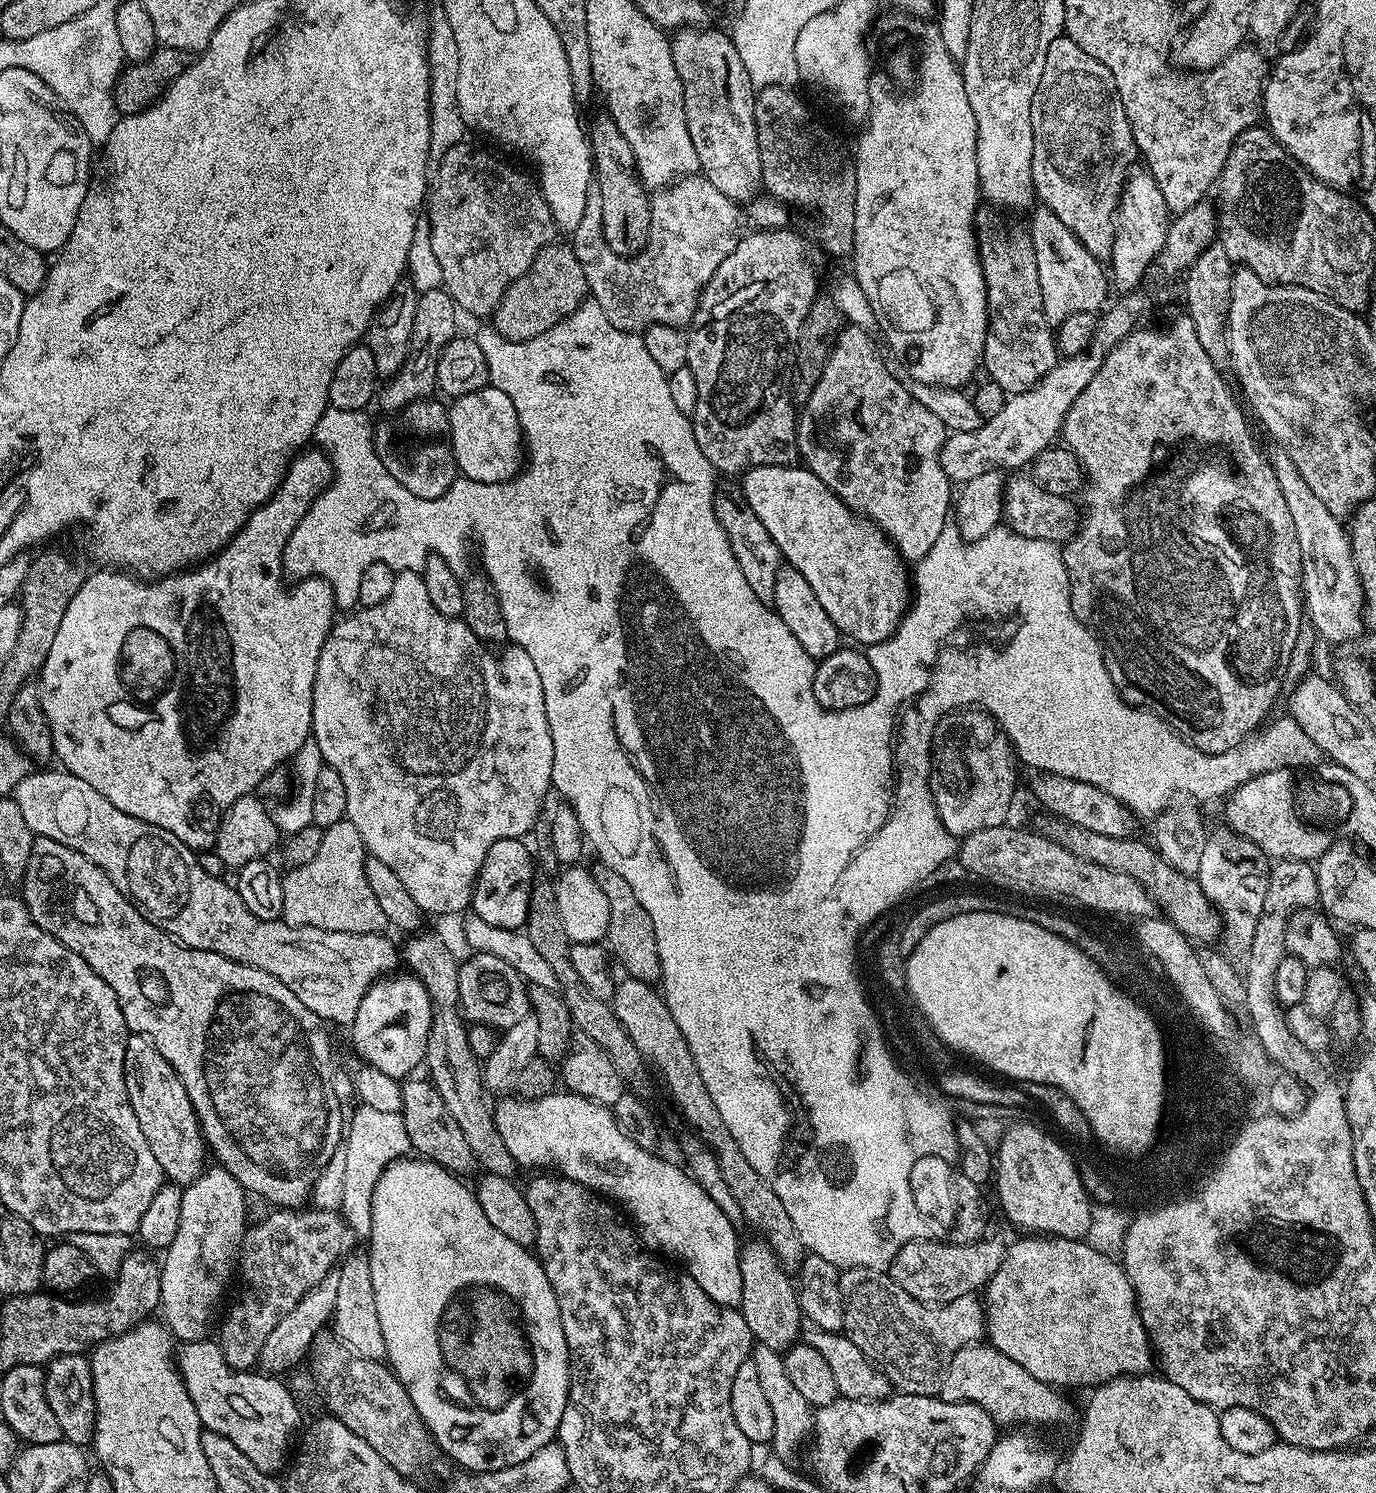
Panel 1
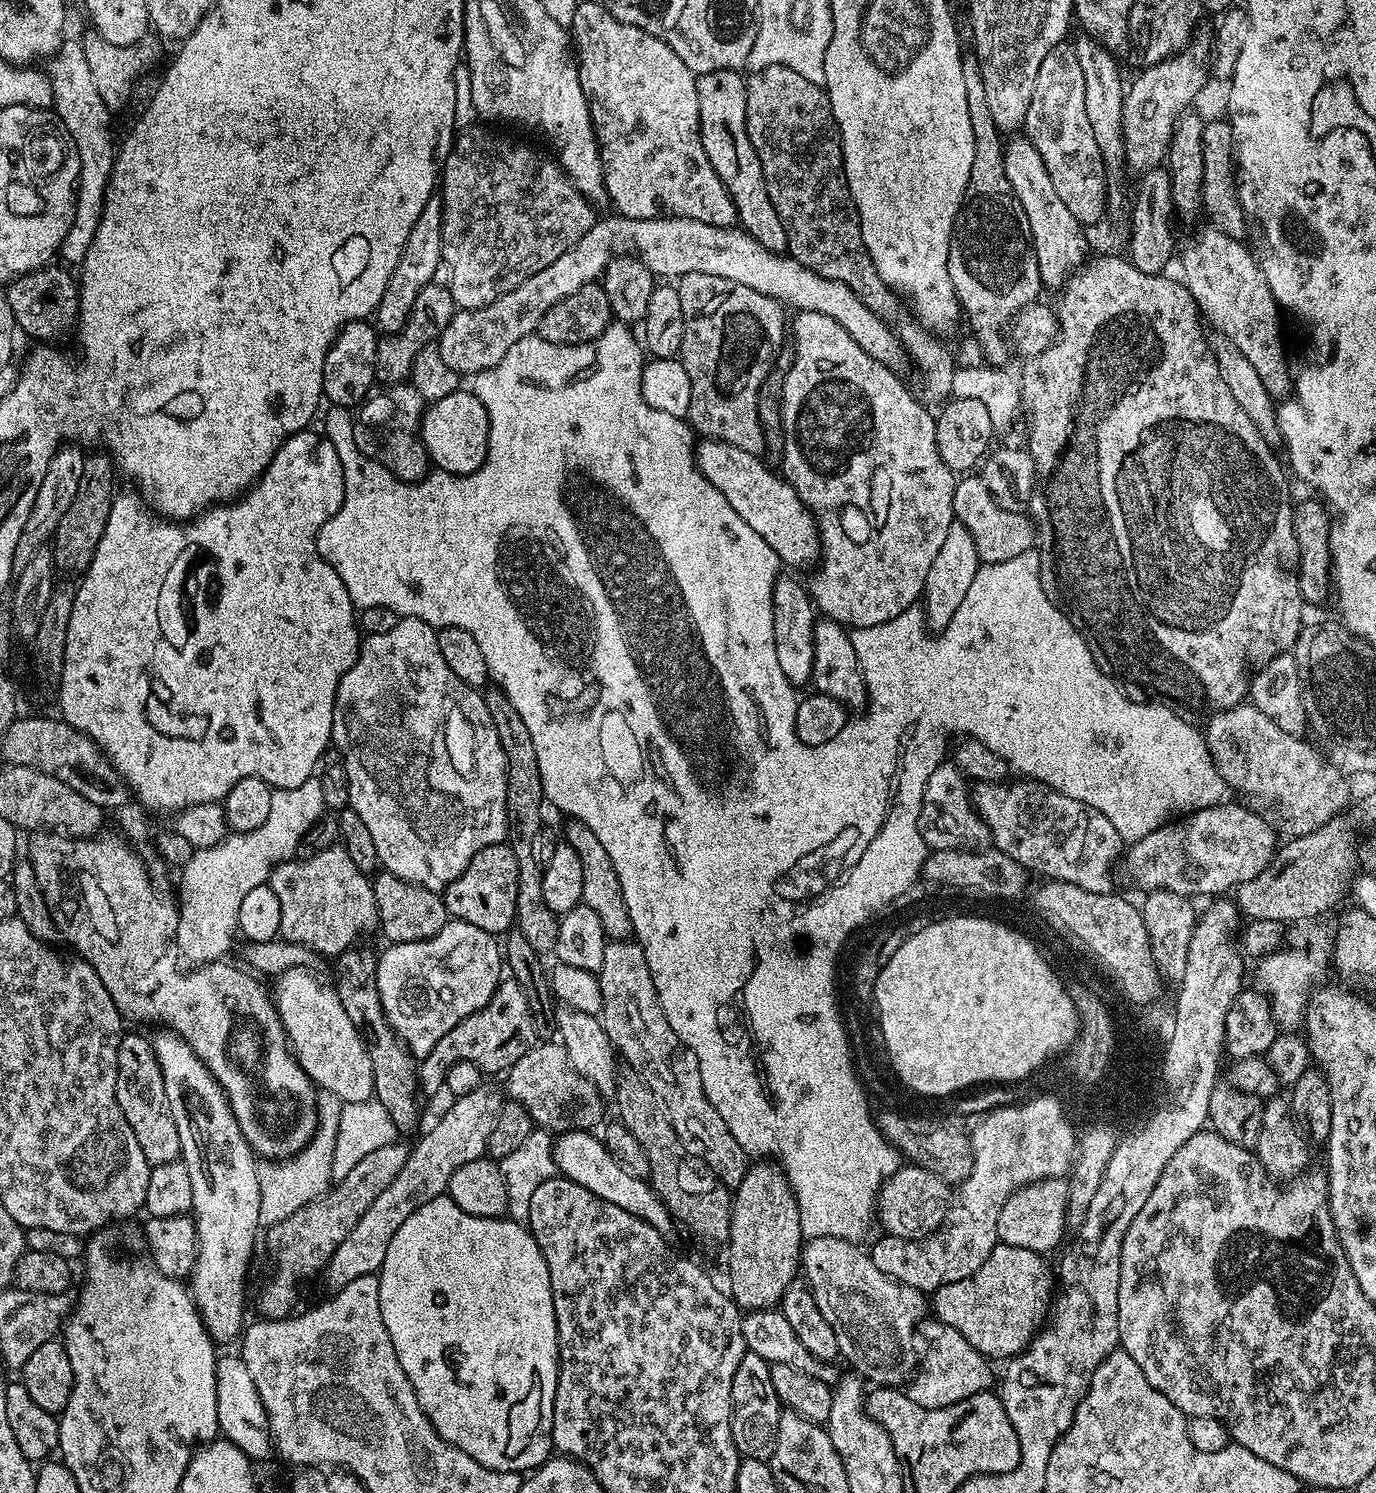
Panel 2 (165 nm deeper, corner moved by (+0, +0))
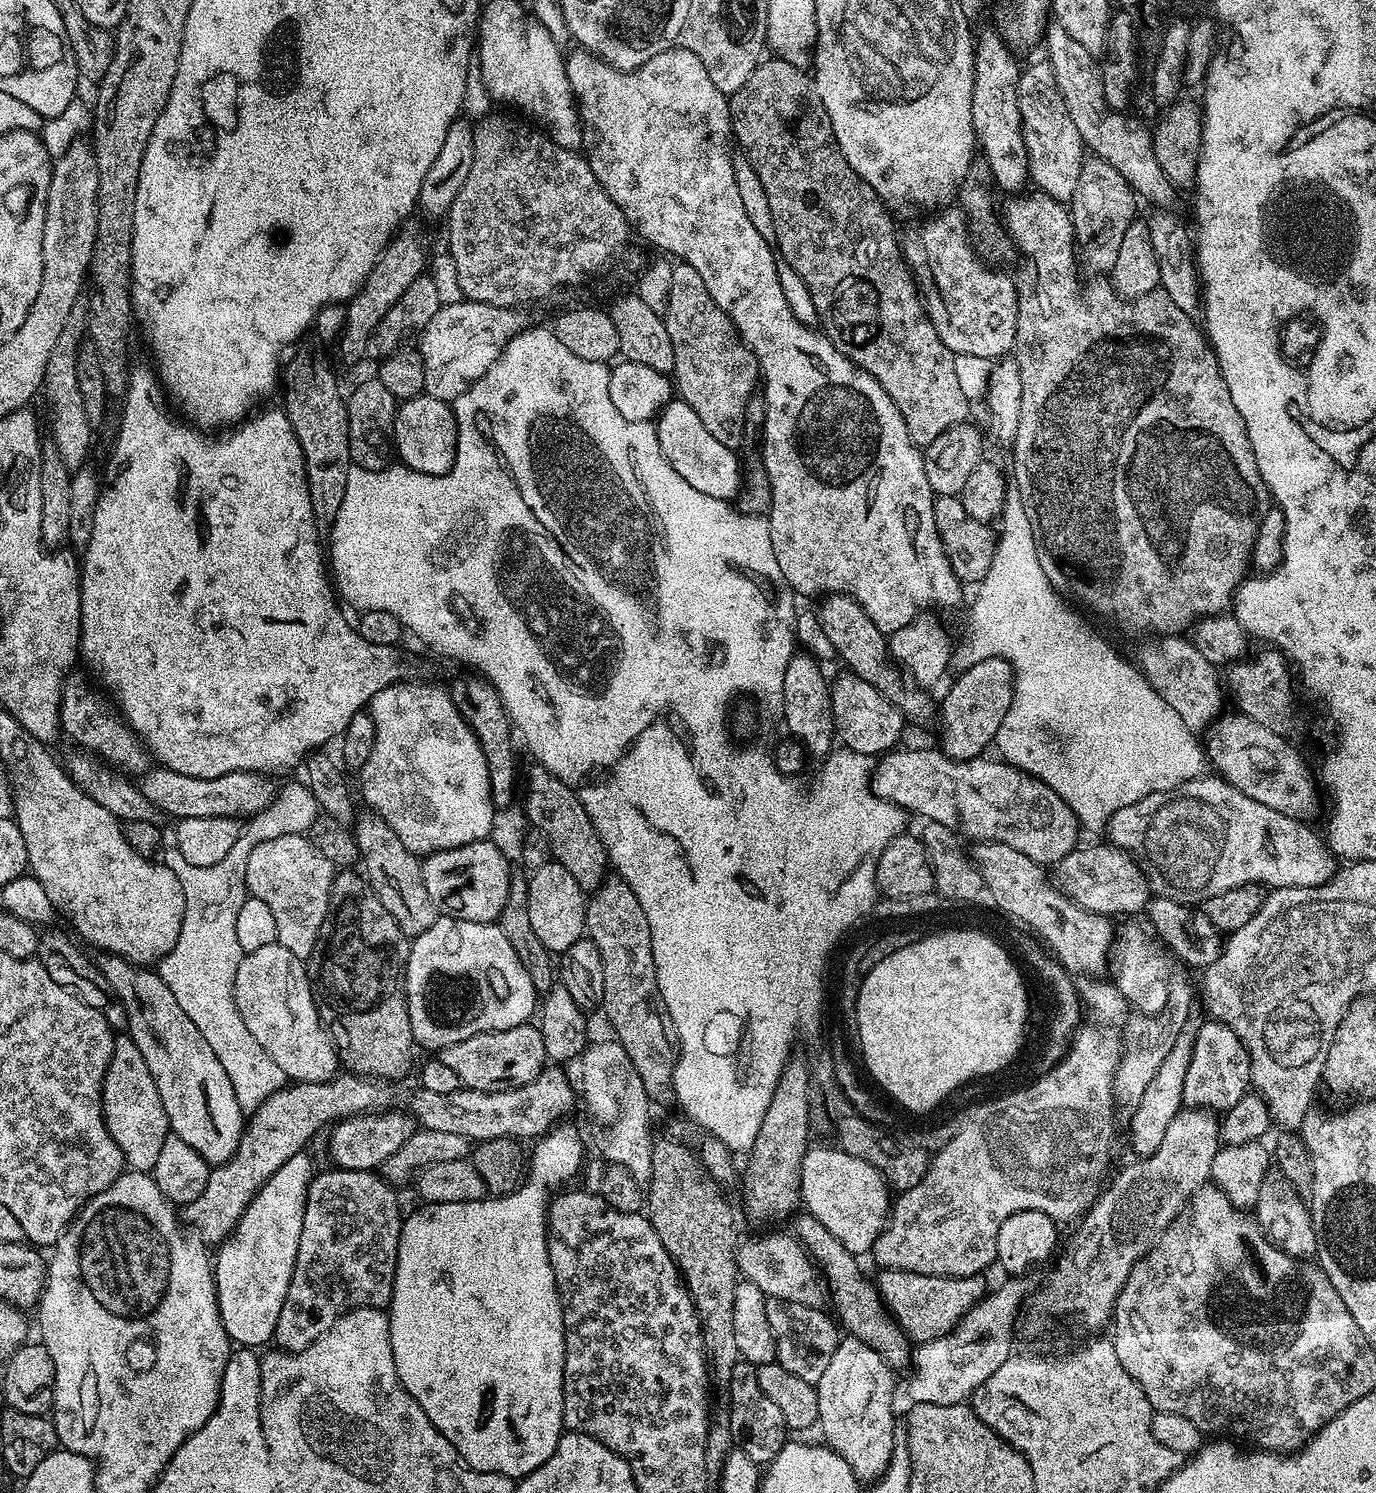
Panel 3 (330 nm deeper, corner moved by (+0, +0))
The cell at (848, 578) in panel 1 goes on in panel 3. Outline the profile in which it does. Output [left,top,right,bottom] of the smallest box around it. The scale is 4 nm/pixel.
[654,398,742,501]

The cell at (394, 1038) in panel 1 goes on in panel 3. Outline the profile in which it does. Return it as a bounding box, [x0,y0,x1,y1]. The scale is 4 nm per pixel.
[404,916,538,1050]

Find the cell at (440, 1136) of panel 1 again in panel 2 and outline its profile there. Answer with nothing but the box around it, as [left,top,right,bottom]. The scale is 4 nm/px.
[334,947,420,1133]

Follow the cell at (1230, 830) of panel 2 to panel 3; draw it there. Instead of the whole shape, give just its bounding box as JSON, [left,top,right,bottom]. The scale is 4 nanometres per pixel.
[1050,843,1150,917]

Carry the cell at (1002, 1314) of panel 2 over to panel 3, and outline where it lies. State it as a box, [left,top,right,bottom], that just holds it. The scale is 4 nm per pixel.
[874,1268,986,1342]

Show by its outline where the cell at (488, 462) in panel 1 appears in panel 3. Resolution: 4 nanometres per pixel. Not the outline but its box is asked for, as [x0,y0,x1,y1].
[392,394,458,476]

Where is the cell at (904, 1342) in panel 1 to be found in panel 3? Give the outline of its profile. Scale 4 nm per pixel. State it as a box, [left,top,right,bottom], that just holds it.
[736,1236,826,1308]

